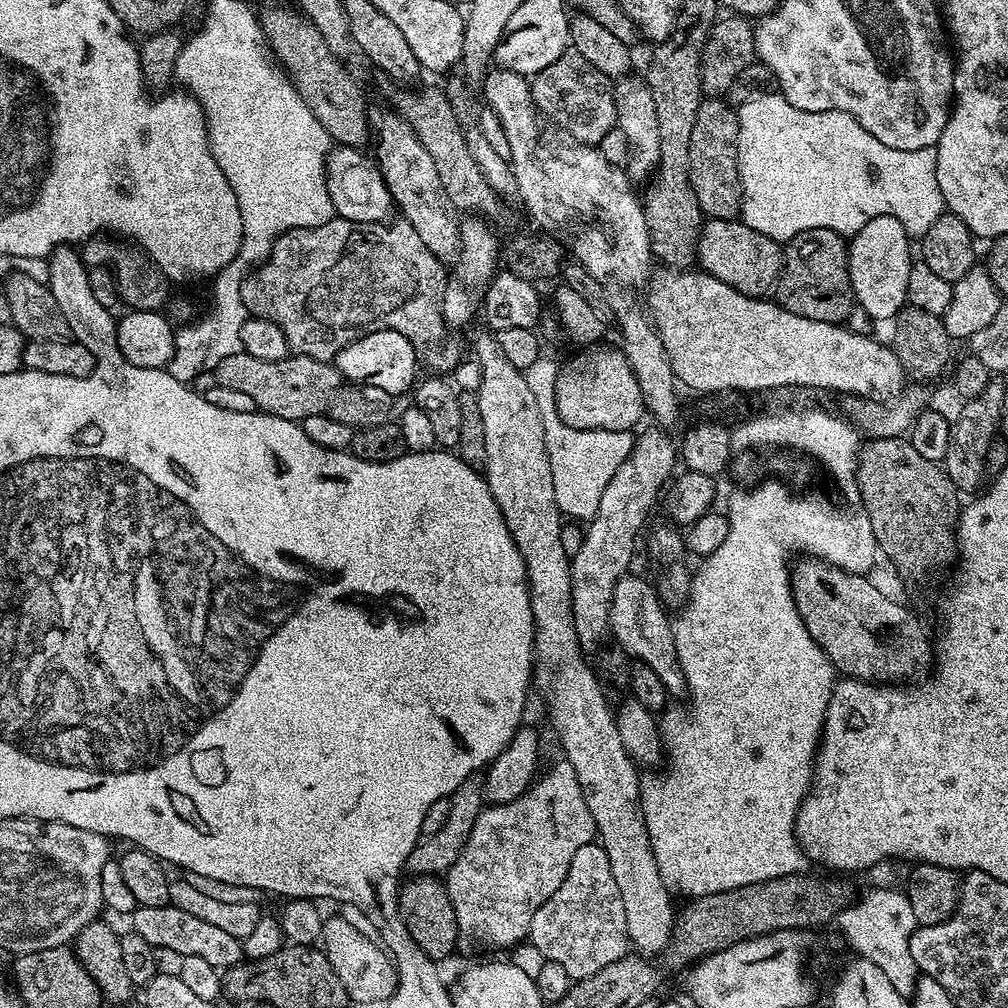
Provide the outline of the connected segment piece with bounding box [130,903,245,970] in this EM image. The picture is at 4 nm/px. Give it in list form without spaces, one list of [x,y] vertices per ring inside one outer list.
[[[172,903],[166,906],[137,907],[136,911],[131,913],[130,920],[131,931],[142,934],[142,938],[146,938],[146,942],[150,942],[150,946],[158,950],[174,950],[185,958],[197,956],[202,963],[209,964],[217,970],[233,968],[245,959],[244,945],[241,940],[234,938],[234,934],[226,934],[220,927],[205,922],[203,918],[194,918],[194,914],[186,914],[186,910],[178,910]]]

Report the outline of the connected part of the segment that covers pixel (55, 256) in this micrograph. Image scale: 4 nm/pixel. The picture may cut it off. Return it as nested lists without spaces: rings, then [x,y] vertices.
[[[61,246],[52,252],[47,264],[46,283],[48,289],[54,295],[55,302],[61,307],[62,314],[65,315],[66,324],[71,330],[71,339],[82,345],[88,353],[94,355],[95,368],[92,372],[100,372],[103,364],[112,364],[116,368],[131,367],[121,350],[118,349],[117,317],[112,316],[113,311],[102,306],[93,294],[88,268],[83,257],[73,247]]]

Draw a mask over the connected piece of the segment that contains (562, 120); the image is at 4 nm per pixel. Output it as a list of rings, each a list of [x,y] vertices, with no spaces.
[[[569,50],[550,62],[546,70],[531,77],[532,100],[536,109],[578,142],[599,146],[602,138],[616,127],[616,107],[609,77],[582,58],[582,54]]]

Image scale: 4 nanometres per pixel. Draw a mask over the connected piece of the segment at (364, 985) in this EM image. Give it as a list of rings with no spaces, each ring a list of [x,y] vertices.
[[[328,916],[323,921],[322,951],[330,966],[334,966],[338,982],[346,986],[346,994],[353,1005],[383,1005],[396,992],[397,965],[387,951],[371,935],[368,936],[363,936],[350,921],[340,916]]]

